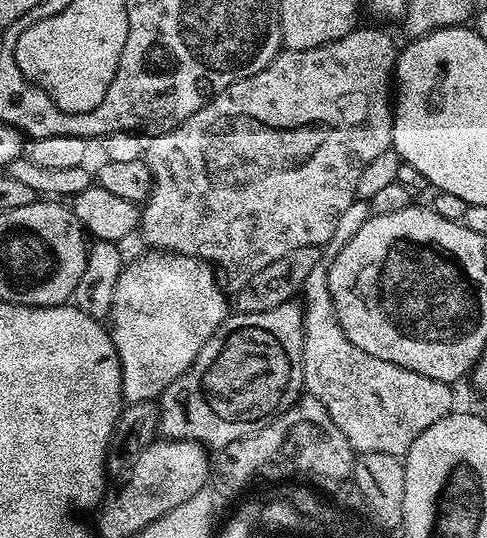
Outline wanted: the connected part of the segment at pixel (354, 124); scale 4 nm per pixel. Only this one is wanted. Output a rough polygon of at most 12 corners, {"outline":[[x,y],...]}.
{"outline":[[283,49],[147,141],[140,234],[244,289],[325,247],[400,50]]}

